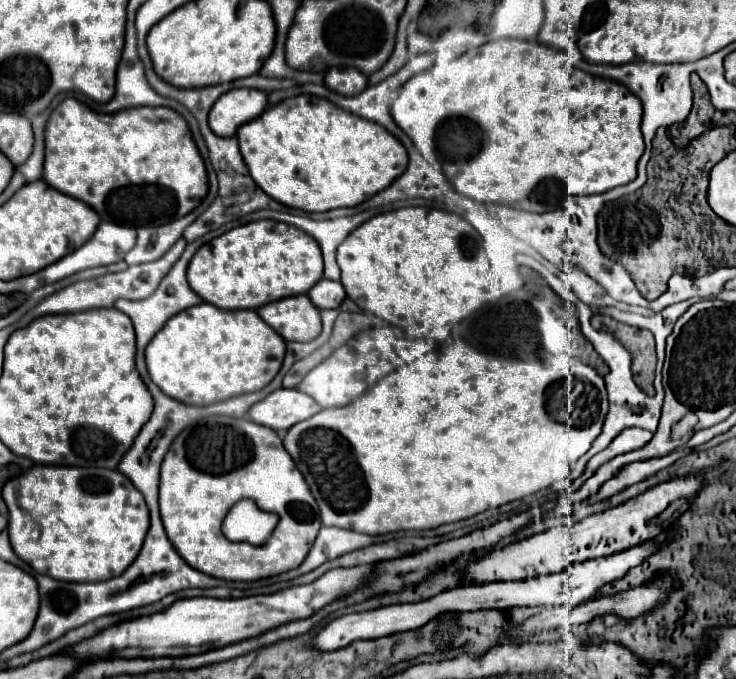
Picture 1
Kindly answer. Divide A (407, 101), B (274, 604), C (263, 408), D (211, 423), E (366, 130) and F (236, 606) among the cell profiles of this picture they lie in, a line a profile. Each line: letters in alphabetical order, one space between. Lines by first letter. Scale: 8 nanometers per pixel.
A
B F
C
D
E

